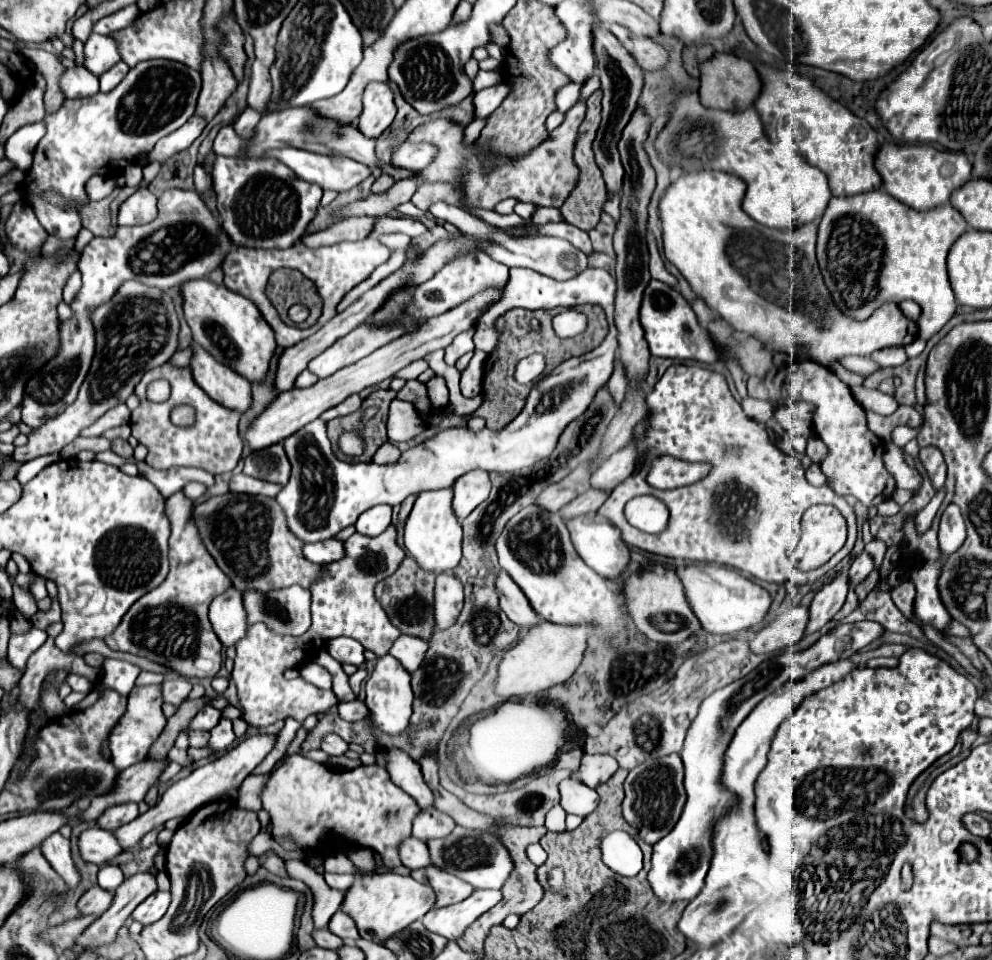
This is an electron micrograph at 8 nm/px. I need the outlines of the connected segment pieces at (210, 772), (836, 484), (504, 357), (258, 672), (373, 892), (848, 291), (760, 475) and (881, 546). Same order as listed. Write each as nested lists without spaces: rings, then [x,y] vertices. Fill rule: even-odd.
[[[255,734],[255,736],[249,736],[241,744],[237,744],[235,748],[227,750],[217,760],[213,760],[213,762],[197,768],[197,770],[193,770],[187,778],[171,784],[169,790],[161,796],[161,800],[153,808],[149,808],[141,816],[137,816],[133,822],[129,822],[129,824],[125,824],[125,826],[115,830],[115,838],[117,838],[119,846],[121,846],[121,850],[131,850],[135,844],[141,842],[141,838],[149,830],[153,830],[157,826],[163,826],[167,820],[179,818],[179,816],[185,818],[185,816],[193,814],[195,810],[199,810],[201,806],[205,806],[205,804],[225,796],[229,790],[237,790],[241,786],[241,782],[255,770],[255,766],[265,760],[269,750],[273,750],[275,742],[277,742],[277,734],[275,736],[273,734]]]
[[[799,360],[791,366],[783,394],[791,400],[805,400],[817,406],[813,428],[829,448],[829,458],[821,464],[821,470],[831,478],[831,488],[837,494],[855,496],[857,500],[865,502],[867,508],[879,506],[879,500],[891,498],[895,492],[895,478],[883,464],[883,444],[867,428],[865,410],[853,398],[851,388],[843,384],[835,372],[811,360]]]
[[[577,306],[579,312],[587,314],[589,318],[589,326],[583,334],[575,336],[575,338],[567,338],[567,340],[561,340],[555,336],[553,328],[551,328],[551,310],[539,310],[539,312],[531,312],[531,310],[523,310],[523,308],[515,308],[515,310],[509,310],[507,314],[503,314],[499,320],[497,320],[497,328],[501,330],[501,342],[499,342],[499,348],[493,352],[493,366],[491,366],[491,360],[487,360],[485,364],[485,378],[483,378],[483,392],[485,392],[485,402],[483,406],[473,412],[473,416],[481,416],[485,418],[487,426],[493,428],[493,430],[501,430],[503,426],[509,424],[509,420],[513,420],[525,406],[525,398],[531,390],[531,386],[517,386],[517,380],[515,380],[515,366],[521,358],[533,354],[533,352],[539,352],[547,358],[547,366],[545,366],[545,372],[551,372],[553,368],[557,368],[563,360],[571,358],[571,356],[581,356],[585,352],[591,352],[593,348],[597,348],[603,340],[605,340],[605,334],[609,332],[609,326],[607,326],[607,320],[605,320],[605,312],[599,308],[599,306]],[[539,314],[539,322],[541,322],[541,330],[539,332],[533,332],[529,330],[529,320],[535,318]]]
[[[393,524],[383,534],[373,538],[355,532],[345,542],[345,558],[327,564],[323,578],[311,586],[313,624],[303,636],[295,638],[273,634],[261,622],[247,628],[245,640],[237,642],[235,646],[237,656],[233,666],[233,680],[237,684],[239,700],[245,710],[243,720],[247,724],[259,728],[285,718],[295,718],[297,722],[303,722],[307,716],[325,713],[339,703],[332,690],[319,690],[301,678],[285,680],[283,676],[283,670],[297,668],[303,662],[313,660],[323,648],[325,640],[337,636],[351,636],[359,640],[365,649],[373,651],[377,657],[389,652],[401,632],[389,622],[385,610],[375,600],[373,588],[377,582],[391,576],[399,568],[403,558],[405,550],[397,542],[397,530]]]
[[[373,872],[371,876],[355,876],[355,882],[345,890],[345,898],[339,910],[349,914],[361,938],[383,944],[393,934],[407,928],[411,922],[425,916],[435,904],[435,892],[431,886],[425,886],[411,876],[399,876],[393,872]]]
[[[885,190],[831,198],[817,238],[817,260],[835,304],[855,320],[867,320],[885,302],[915,300],[921,306],[921,340],[935,336],[955,314],[945,258],[953,242],[967,230],[963,216],[951,206],[917,212]]]
[[[671,366],[657,386],[647,394],[645,402],[653,414],[647,434],[639,444],[641,458],[645,460],[641,466],[643,470],[637,470],[625,482],[621,482],[599,508],[599,514],[621,530],[627,546],[637,546],[641,550],[669,558],[715,562],[737,568],[763,582],[793,582],[795,586],[815,582],[853,550],[857,540],[853,508],[829,486],[817,488],[807,482],[803,466],[789,454],[775,448],[769,442],[765,428],[747,418],[719,372],[701,366]],[[733,448],[737,448],[737,452],[733,452]],[[657,456],[673,456],[687,462],[707,462],[711,472],[701,478],[701,482],[681,486],[677,490],[653,490],[653,486],[645,482],[645,468]],[[639,494],[657,496],[667,504],[669,524],[661,534],[643,534],[641,530],[631,528],[625,520],[625,502]],[[721,494],[725,496],[721,502],[717,502]],[[815,504],[833,504],[847,520],[851,536],[847,536],[845,546],[825,566],[819,566],[813,572],[801,572],[787,558],[787,550],[777,546],[777,540],[787,538],[787,522],[799,522],[803,512]]]
[[[875,538],[875,540],[871,540],[869,544],[865,544],[865,550],[867,550],[869,554],[873,554],[873,558],[875,558],[875,566],[879,568],[879,566],[881,566],[881,562],[883,562],[885,550],[887,550],[885,542],[883,542],[883,540],[879,540],[879,538]]]

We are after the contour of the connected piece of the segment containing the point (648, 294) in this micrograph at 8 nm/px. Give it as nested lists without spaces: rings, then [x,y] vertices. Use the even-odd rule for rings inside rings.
[[[651,280],[649,286],[645,288],[639,322],[645,330],[645,340],[649,344],[651,356],[673,358],[673,360],[699,360],[699,362],[707,362],[707,364],[721,360],[721,352],[709,340],[707,330],[703,330],[699,326],[697,316],[691,310],[689,302],[681,296],[679,290],[667,286],[659,280]]]

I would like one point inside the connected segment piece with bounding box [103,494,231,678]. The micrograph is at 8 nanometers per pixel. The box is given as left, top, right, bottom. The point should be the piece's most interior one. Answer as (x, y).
(169, 625)

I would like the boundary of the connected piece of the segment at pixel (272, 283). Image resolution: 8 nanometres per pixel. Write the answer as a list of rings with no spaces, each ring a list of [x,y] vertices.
[[[289,268],[275,270],[269,276],[265,294],[271,300],[271,304],[277,308],[281,320],[285,320],[287,324],[291,322],[289,316],[287,316],[287,310],[293,304],[303,304],[303,306],[309,308],[309,318],[305,322],[293,324],[293,326],[309,328],[309,326],[315,324],[315,320],[321,314],[321,298],[315,290],[315,284],[297,270],[289,270]]]

